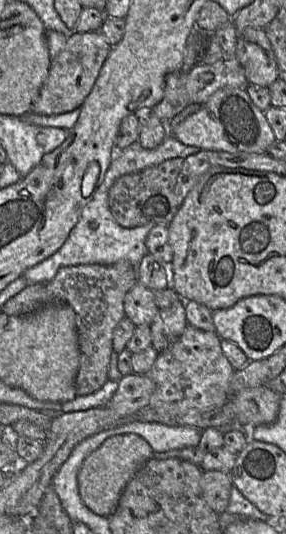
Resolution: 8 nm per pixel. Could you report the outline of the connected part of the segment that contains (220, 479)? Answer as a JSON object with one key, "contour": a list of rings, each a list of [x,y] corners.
{"contour":[[[203,472],[201,489],[207,504],[218,514],[226,512],[233,487],[231,473]]]}

